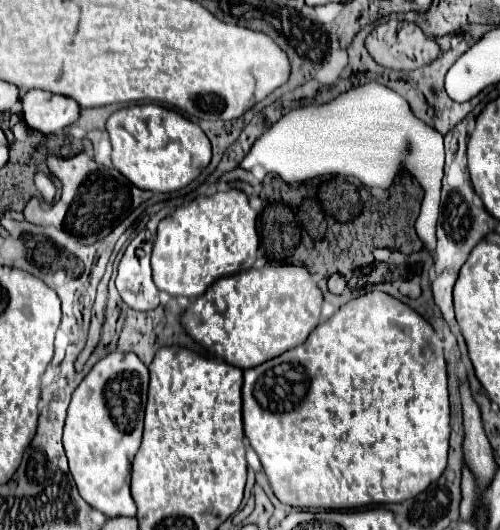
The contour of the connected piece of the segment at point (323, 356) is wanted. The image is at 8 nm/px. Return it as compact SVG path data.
M369 292L341 306L329 320L321 322L309 338L285 354L249 368L243 372L243 426L251 448L257 452L269 484L279 502L295 508L319 508L325 510L358 509L367 504L391 504L405 502L437 482L447 466L449 448L449 398L447 398L447 372L443 346L431 324L423 320L415 310L405 306L401 300L385 292Z

